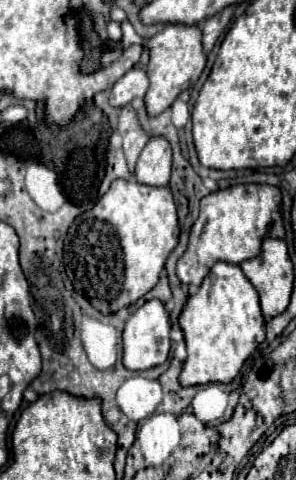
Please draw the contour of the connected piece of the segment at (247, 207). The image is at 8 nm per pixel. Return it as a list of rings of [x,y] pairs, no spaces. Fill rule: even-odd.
[[[238,184],[204,196],[200,202],[200,216],[190,230],[188,248],[178,260],[178,278],[184,284],[200,286],[216,262],[240,264],[244,260],[256,258],[262,250],[262,240],[268,236],[268,230],[272,226],[272,214],[278,210],[280,202],[280,190],[276,186],[264,184]]]

